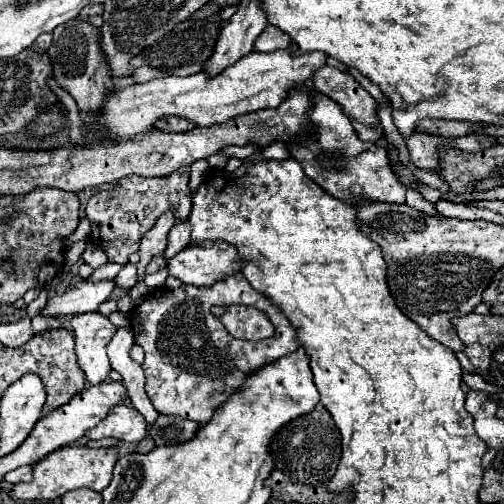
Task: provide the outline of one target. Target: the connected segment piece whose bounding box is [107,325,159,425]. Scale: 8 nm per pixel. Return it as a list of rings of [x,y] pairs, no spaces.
[[[125,325],[125,327],[117,329],[115,339],[111,339],[107,353],[109,353],[111,367],[123,377],[123,383],[127,385],[133,407],[145,417],[145,421],[149,425],[153,425],[153,421],[159,413],[153,409],[153,405],[149,403],[149,397],[145,395],[145,375],[143,375],[141,365],[129,357],[133,343],[135,343],[135,339],[133,339],[131,327]]]

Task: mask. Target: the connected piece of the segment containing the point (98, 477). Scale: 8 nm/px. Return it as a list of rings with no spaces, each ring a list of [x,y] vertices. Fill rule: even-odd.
[[[69,445],[63,449],[57,449],[35,463],[33,467],[33,481],[31,483],[17,483],[11,491],[11,495],[19,501],[55,501],[63,497],[69,489],[87,487],[93,491],[103,491],[111,481],[111,471],[115,461],[119,459],[119,453],[115,447],[77,447]]]

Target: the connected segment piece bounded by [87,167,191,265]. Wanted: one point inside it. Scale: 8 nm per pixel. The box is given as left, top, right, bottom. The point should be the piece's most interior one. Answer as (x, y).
(119, 217)

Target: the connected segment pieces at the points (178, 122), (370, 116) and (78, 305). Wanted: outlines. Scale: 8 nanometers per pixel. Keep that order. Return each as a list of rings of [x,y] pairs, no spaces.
[[[169,117],[169,119],[161,119],[157,123],[157,129],[169,131],[169,133],[185,133],[191,127],[193,127],[193,123],[189,123],[187,119],[181,119],[181,117]]]
[[[325,65],[317,71],[317,75],[313,75],[313,87],[339,103],[349,119],[369,127],[377,127],[381,123],[375,99],[353,79],[353,75]]]
[[[115,279],[77,281],[69,291],[53,297],[45,305],[41,315],[79,315],[97,311],[97,307],[105,303],[115,289],[117,289]]]

